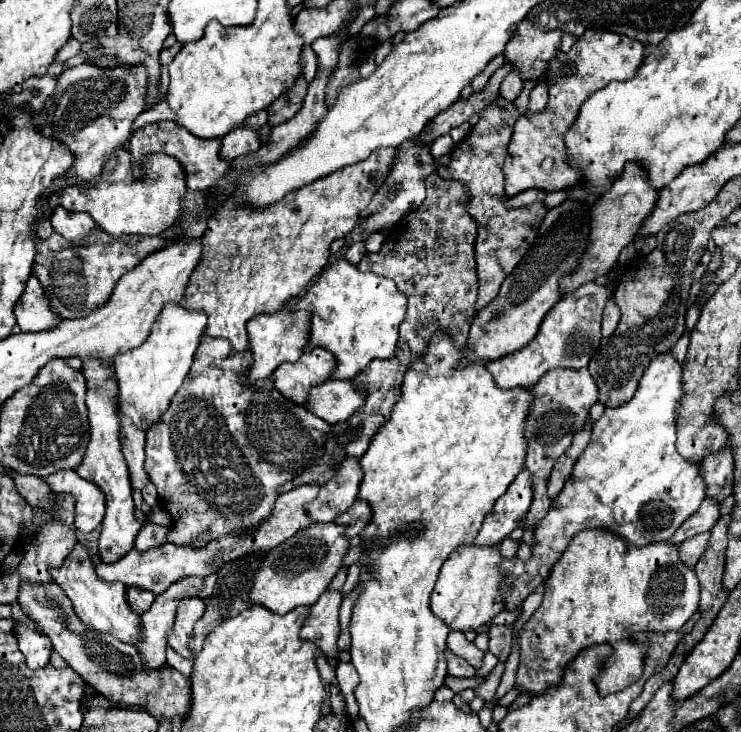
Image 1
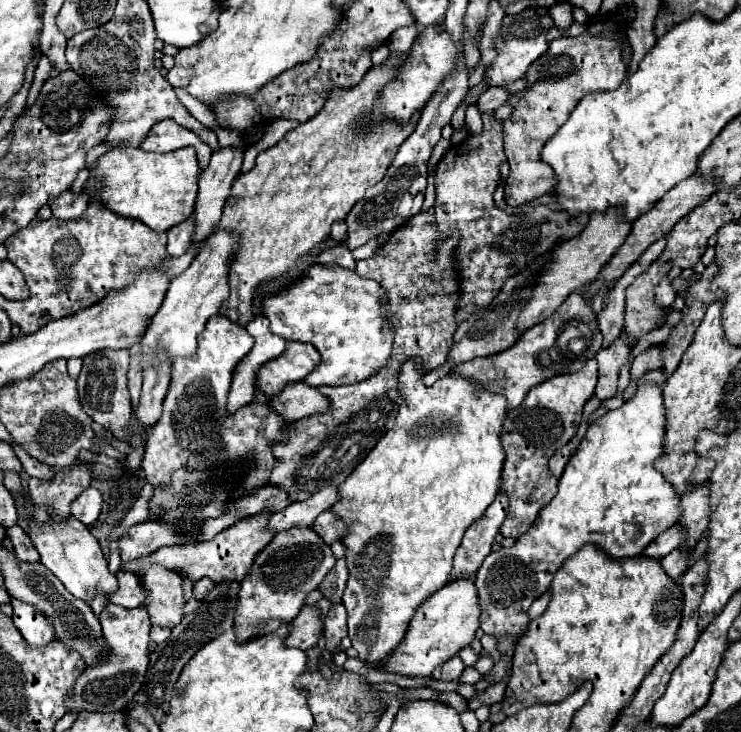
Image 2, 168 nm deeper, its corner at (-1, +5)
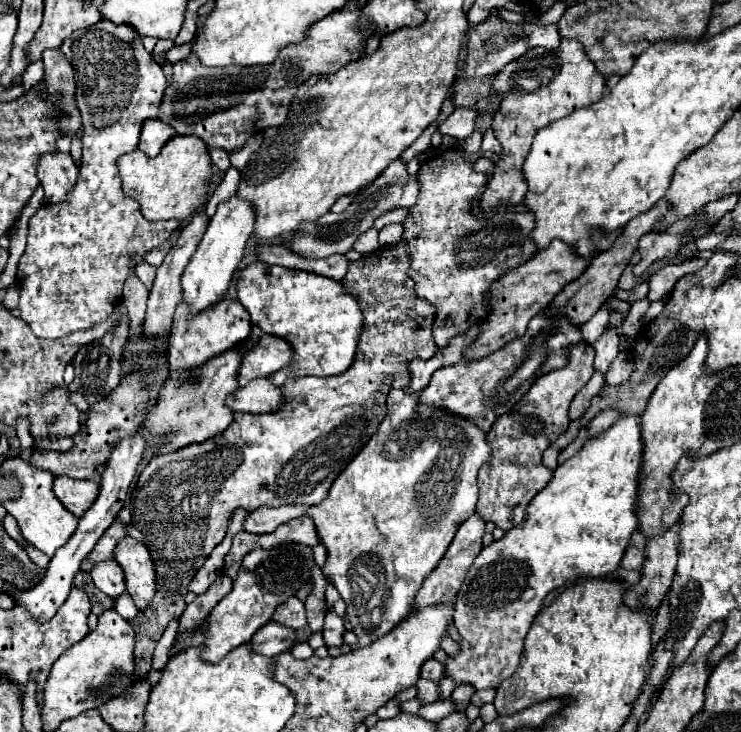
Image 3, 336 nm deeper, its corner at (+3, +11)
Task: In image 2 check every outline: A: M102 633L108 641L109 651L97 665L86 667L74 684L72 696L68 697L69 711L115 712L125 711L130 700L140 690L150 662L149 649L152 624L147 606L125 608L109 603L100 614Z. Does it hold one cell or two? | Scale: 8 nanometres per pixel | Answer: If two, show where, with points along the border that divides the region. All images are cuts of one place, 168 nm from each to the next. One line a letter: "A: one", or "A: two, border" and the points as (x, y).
A: one

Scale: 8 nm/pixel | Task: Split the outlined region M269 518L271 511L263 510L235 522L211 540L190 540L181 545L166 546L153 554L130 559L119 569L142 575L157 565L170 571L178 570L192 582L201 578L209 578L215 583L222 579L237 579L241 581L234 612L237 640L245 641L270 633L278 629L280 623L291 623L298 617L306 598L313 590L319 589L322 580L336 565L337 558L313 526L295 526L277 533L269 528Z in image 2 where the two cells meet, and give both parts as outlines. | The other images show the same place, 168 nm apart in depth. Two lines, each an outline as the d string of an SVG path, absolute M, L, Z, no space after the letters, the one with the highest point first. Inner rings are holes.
M263 510L243 518L239 522L235 522L230 528L225 528L214 538L208 541L190 540L181 545L166 546L155 550L153 554L142 555L135 559L130 559L119 566L119 569L126 570L127 573L142 575L157 565L159 568L168 569L170 571L178 570L184 576L188 576L192 582L201 578L209 578L215 583L222 579L237 579L241 581L254 564L258 553L263 547L272 541L276 535L276 530L270 529L268 526L271 511Z
M295 526L295 528L276 533L272 541L258 553L249 573L241 580L238 604L234 612L237 640L245 641L254 636L270 633L273 629L278 629L280 623L291 623L294 618L298 617L301 608L305 606L306 598L313 590L319 589L322 580L336 565L337 558L330 547L317 531L313 530L313 526Z

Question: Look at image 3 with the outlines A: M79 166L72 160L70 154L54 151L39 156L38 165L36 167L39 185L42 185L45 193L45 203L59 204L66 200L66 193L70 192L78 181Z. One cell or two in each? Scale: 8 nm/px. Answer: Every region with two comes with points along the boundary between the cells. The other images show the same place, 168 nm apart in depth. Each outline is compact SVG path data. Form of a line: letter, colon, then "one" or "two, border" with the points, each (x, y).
A: one

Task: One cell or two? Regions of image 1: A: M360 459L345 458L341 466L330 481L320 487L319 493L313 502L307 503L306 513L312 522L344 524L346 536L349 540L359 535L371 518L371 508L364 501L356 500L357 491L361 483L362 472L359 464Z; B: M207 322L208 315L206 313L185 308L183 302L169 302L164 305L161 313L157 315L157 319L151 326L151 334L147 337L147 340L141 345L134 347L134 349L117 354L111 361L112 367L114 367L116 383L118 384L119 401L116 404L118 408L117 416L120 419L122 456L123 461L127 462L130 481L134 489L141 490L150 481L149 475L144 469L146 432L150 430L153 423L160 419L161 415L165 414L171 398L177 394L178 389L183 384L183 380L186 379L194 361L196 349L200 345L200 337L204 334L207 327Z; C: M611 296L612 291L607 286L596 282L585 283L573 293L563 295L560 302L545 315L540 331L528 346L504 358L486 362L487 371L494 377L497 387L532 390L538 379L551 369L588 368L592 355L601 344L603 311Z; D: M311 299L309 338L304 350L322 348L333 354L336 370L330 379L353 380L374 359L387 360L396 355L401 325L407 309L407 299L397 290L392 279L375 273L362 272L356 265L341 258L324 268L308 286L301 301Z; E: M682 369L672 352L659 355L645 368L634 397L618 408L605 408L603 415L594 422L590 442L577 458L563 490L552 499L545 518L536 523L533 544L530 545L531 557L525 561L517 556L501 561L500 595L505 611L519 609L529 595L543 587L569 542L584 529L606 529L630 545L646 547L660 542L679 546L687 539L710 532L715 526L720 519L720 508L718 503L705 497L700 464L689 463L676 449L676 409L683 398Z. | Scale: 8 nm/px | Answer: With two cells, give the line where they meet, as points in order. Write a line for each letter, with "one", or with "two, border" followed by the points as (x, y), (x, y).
A: two, border (356, 500), (344, 511), (333, 521)
B: two, border (119, 401), (121, 411), (139, 429), (146, 431)
C: one
D: one
E: two, border (705, 497), (695, 512), (671, 535), (668, 541)

